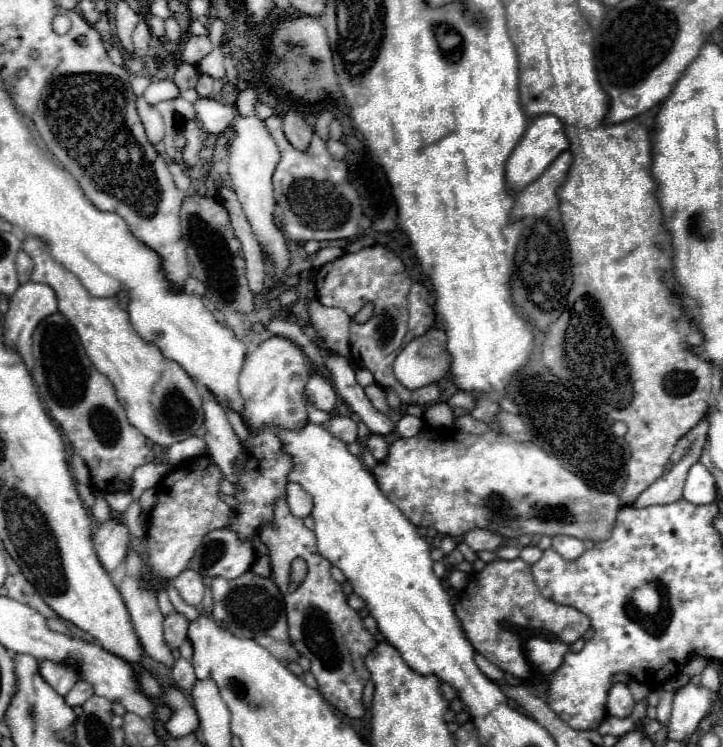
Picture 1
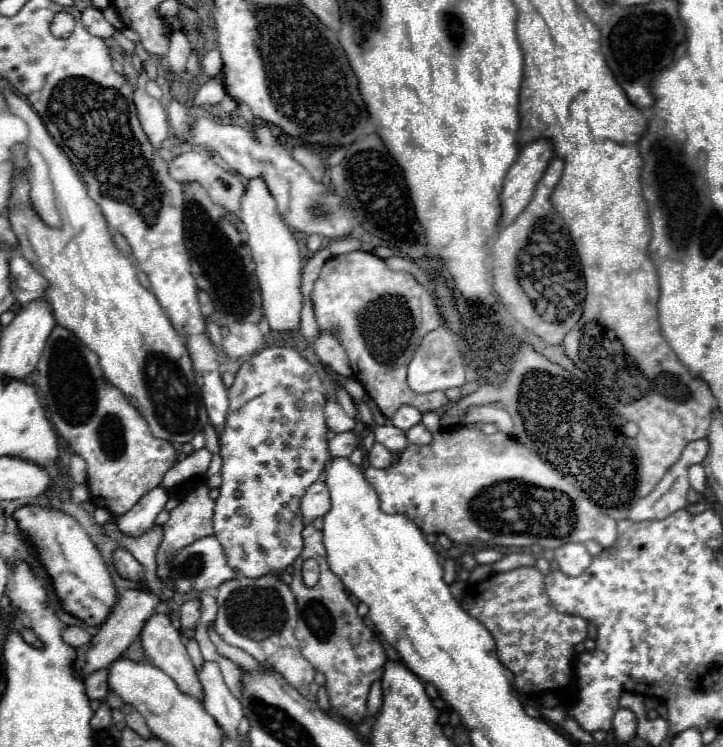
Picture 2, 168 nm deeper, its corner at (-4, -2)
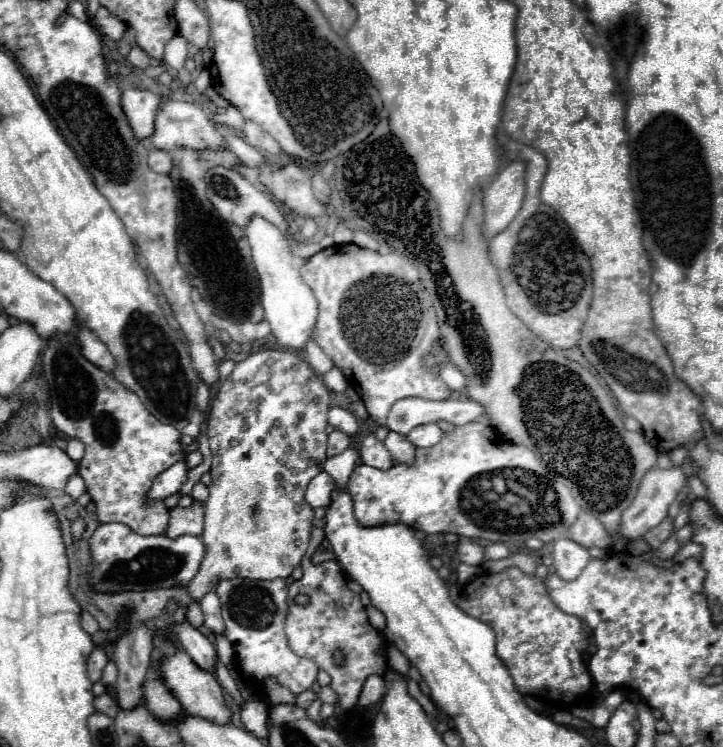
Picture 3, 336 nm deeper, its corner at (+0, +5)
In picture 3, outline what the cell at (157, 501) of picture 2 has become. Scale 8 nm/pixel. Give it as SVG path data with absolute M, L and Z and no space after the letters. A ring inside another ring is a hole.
M178 462L172 468L164 470L152 482L152 488L148 490L146 500L156 502L156 500L162 500L162 498L168 498L168 496L176 494L180 490L180 486L186 482L186 474L188 474L188 468L186 468L184 462Z

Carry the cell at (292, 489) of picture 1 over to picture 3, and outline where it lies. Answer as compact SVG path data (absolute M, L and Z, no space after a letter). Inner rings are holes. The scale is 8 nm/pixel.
M320 472L318 476L314 476L306 488L306 502L312 506L312 508L326 508L330 504L330 492L334 488L334 480L326 474L326 472Z

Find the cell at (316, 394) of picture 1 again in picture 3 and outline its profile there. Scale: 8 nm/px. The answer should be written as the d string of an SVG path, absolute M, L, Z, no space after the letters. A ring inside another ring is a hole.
M340 406L330 408L330 412L328 412L328 424L332 428L336 428L336 430L346 432L348 436L354 436L358 432L358 422L356 422L354 414L348 412L346 408L340 408Z

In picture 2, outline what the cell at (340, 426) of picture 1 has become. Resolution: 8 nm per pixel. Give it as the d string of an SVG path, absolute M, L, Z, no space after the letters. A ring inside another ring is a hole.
M352 431L338 433L330 439L330 455L332 457L350 457L350 453L356 449L358 439Z

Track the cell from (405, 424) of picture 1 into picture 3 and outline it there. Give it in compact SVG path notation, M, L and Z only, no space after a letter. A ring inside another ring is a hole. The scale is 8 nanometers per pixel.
M422 424L408 432L408 440L418 448L428 448L430 444L438 444L440 438L442 438L442 430L436 424Z

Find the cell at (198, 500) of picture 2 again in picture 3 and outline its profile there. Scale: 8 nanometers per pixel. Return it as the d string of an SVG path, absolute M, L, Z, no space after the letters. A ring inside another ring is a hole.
M192 502L192 506L182 508L174 506L170 510L170 522L166 536L178 538L182 534L202 534L204 530L204 506L200 502Z

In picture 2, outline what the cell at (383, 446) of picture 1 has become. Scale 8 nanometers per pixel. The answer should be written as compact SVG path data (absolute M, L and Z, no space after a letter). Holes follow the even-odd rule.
M374 443L374 447L368 453L368 463L376 469L386 469L392 465L392 461L394 461L394 455L386 447L382 447L382 443Z

